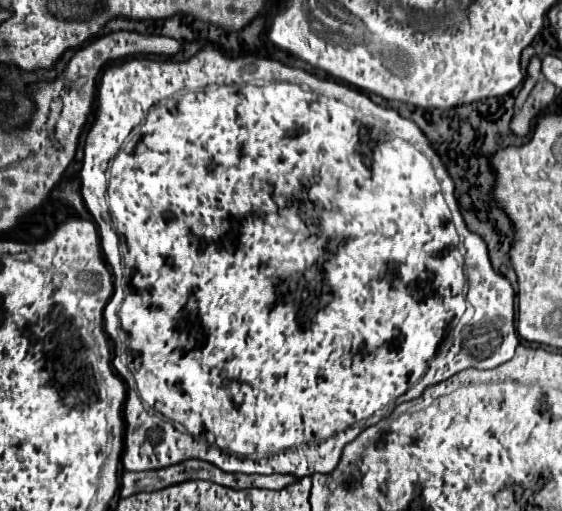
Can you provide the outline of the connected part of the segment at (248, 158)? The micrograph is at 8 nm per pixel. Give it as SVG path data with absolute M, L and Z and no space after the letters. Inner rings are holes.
M206 42L204 48L186 62L152 58L112 62L100 78L96 96L98 104L94 122L86 136L80 180L82 198L100 228L102 250L114 276L114 294L104 309L103 317L104 328L114 342L114 366L128 384L124 414L152 414L152 410L148 410L148 406L152 406L176 426L182 424L184 430L200 444L198 458L216 464L220 470L242 474L296 474L300 478L316 472L330 474L336 470L344 446L364 430L356 426L368 426L374 420L378 422L386 414L384 410L420 378L422 380L400 400L408 400L408 396L418 398L428 386L448 380L464 368L496 368L510 360L520 344L514 326L516 292L510 280L494 270L484 238L466 228L455 195L455 184L446 165L412 120L402 118L396 110L372 104L364 92L370 93L339 80L326 81L314 73L273 58L256 54L230 58L212 42ZM376 118L386 120L387 130ZM389 129L400 138L392 138ZM120 206L134 206L132 210L136 210L136 214L128 214ZM454 329L460 336L453 336Z

